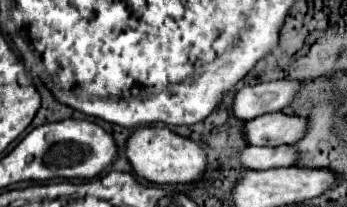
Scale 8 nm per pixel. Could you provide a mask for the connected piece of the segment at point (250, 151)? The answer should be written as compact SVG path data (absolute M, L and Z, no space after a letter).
M246 146L240 152L240 164L250 170L268 170L280 166L292 166L292 146L278 146L278 148L262 148L262 146Z

